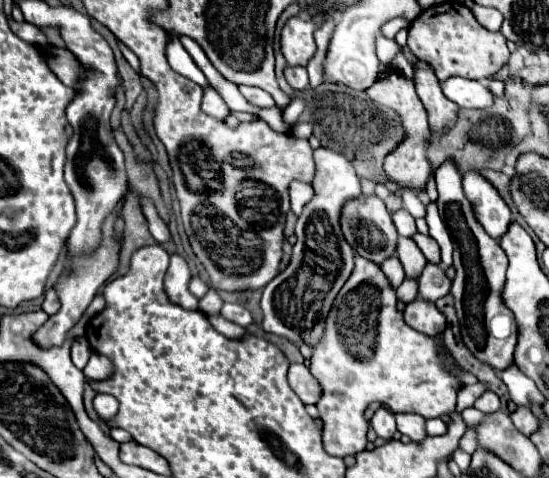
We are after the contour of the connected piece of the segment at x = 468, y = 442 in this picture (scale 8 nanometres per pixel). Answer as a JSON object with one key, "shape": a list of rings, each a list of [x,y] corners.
{"shape":[[[468,426],[465,434],[459,441],[459,447],[470,455],[472,455],[477,449],[477,441],[475,435],[476,432],[473,427]]]}

